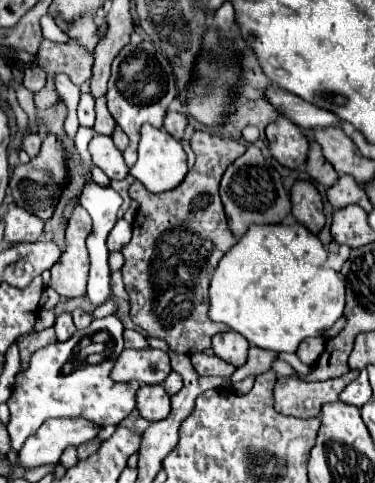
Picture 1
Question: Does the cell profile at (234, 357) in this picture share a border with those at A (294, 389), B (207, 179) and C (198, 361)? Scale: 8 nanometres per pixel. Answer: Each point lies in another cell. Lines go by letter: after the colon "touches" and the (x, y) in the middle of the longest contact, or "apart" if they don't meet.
A: apart
B: touches (217, 333)
C: touches (224, 361)

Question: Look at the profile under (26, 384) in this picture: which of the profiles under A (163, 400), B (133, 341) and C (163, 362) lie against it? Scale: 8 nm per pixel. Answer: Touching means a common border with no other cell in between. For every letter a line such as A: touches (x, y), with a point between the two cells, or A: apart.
A: touches (135, 397)
B: touches (123, 338)
C: touches (118, 381)

